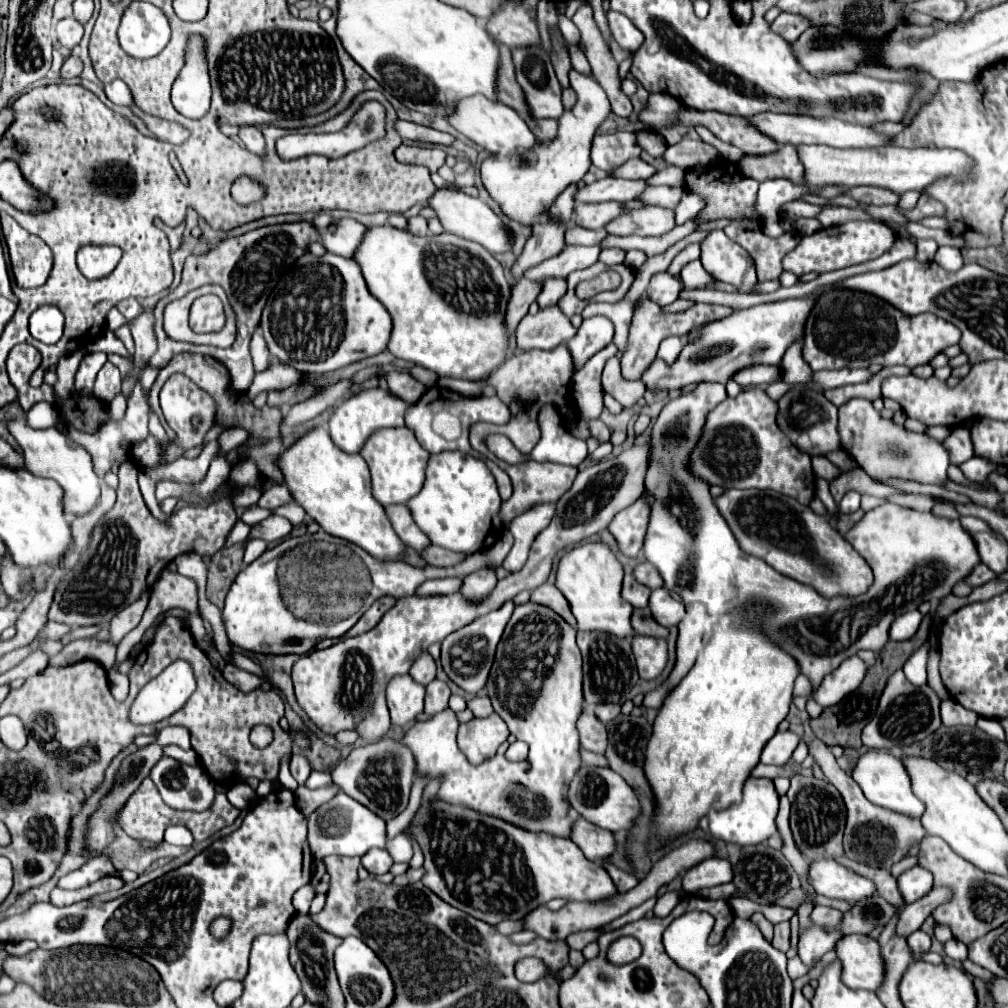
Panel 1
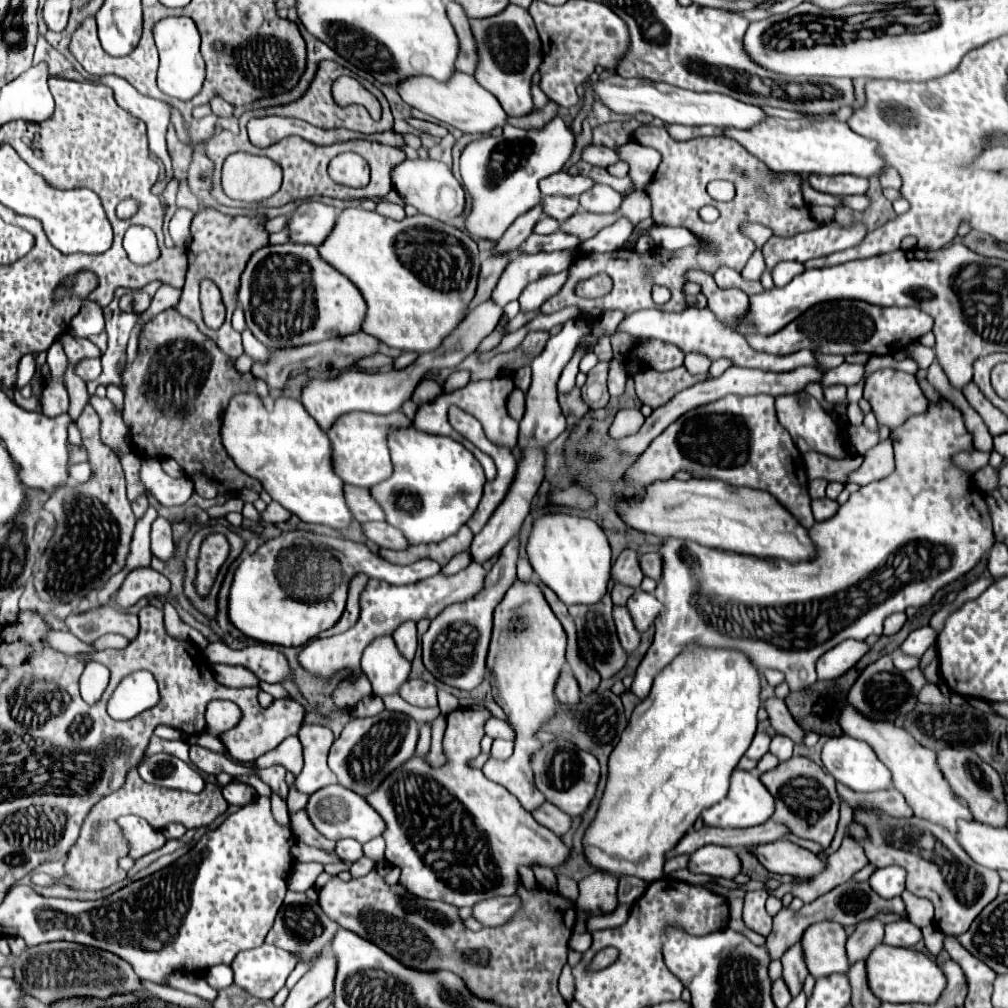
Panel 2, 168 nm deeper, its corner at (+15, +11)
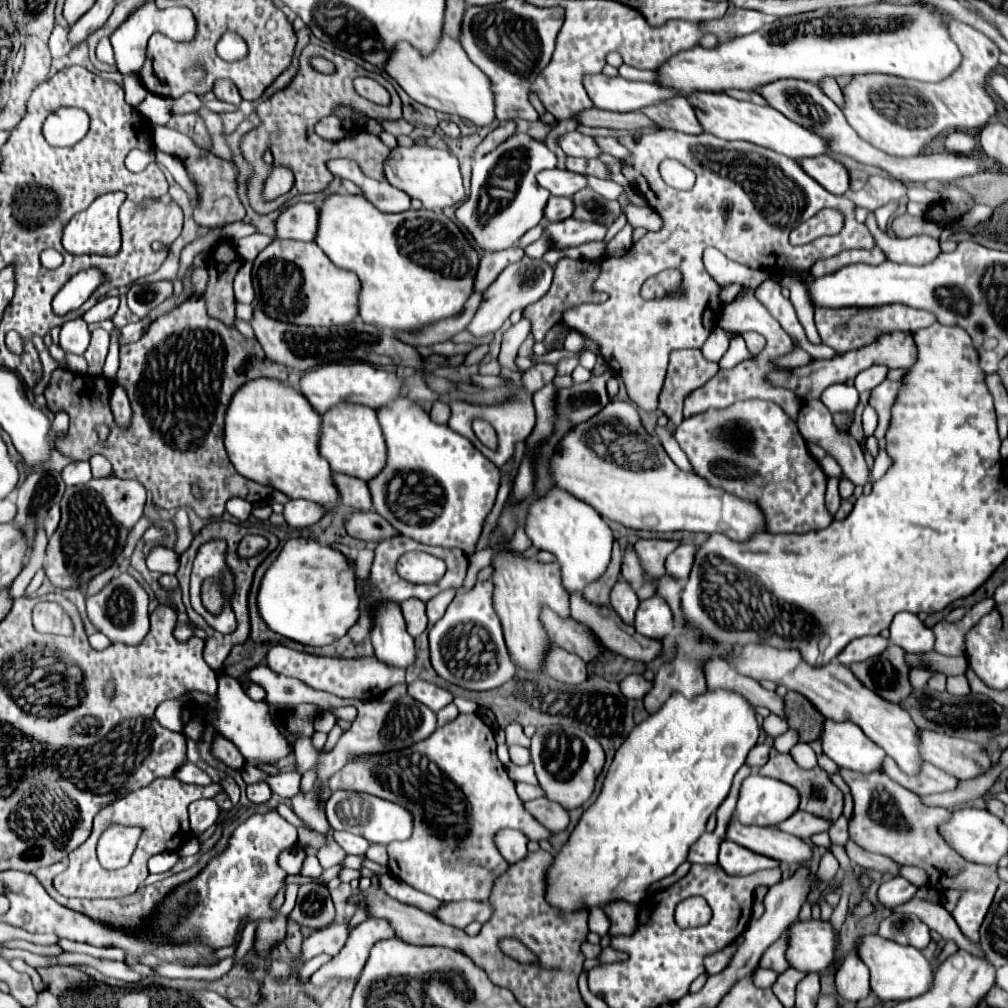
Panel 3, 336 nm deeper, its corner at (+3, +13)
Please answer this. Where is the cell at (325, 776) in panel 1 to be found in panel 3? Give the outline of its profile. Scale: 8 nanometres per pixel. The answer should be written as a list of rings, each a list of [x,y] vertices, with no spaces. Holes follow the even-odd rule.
[[[287,771],[287,773],[279,773],[279,775],[271,777],[269,785],[281,799],[291,799],[299,793],[299,781],[301,781],[301,777],[297,775],[297,771],[293,771],[293,773]]]

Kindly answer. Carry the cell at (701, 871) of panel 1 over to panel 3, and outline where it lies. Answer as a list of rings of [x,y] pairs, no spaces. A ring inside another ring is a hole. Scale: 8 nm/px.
[[[725,839],[719,847],[719,865],[729,875],[751,875],[761,869],[779,867],[779,861],[769,859],[765,855],[757,855],[757,853]]]

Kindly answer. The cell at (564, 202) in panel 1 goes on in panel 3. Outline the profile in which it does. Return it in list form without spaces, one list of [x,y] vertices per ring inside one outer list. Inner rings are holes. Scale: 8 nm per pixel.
[[[517,247],[497,251],[497,253],[485,253],[479,261],[479,269],[477,269],[475,283],[473,283],[473,293],[485,291],[509,263],[515,263],[523,255],[525,255],[523,249],[517,249]]]

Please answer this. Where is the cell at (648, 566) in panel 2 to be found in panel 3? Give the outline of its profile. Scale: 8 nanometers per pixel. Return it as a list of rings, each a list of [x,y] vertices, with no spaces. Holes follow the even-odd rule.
[[[681,545],[681,547],[677,547],[677,551],[673,551],[669,555],[669,559],[665,561],[667,573],[677,577],[679,581],[687,581],[689,571],[693,567],[693,559],[695,559],[695,545]]]

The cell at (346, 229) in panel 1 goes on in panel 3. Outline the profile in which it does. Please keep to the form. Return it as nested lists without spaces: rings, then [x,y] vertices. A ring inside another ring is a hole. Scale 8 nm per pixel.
[[[295,203],[289,205],[275,219],[275,231],[279,239],[313,241],[317,233],[319,209],[315,203]]]

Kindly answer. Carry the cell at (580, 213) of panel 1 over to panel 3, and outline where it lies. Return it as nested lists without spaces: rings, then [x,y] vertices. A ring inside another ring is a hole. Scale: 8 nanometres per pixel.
[[[551,197],[545,205],[545,219],[547,221],[561,221],[561,219],[567,219],[573,215],[573,201],[569,197]]]

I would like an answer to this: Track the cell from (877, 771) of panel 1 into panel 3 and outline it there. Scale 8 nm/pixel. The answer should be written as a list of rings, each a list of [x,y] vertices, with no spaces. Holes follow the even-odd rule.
[[[825,719],[823,723],[821,747],[839,767],[849,767],[861,773],[881,769],[885,757],[885,751],[869,741],[855,723],[837,723],[833,719]]]

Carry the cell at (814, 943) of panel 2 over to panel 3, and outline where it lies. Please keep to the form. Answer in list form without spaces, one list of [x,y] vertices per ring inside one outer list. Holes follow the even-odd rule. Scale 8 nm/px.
[[[795,921],[789,929],[785,959],[799,971],[821,973],[833,959],[833,929],[825,921]]]

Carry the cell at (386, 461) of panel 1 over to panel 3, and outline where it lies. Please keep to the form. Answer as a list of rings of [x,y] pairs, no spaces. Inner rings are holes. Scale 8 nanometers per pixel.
[[[337,403],[321,415],[319,453],[327,459],[331,471],[359,477],[363,481],[373,479],[385,465],[385,439],[377,423],[375,409],[353,403]]]

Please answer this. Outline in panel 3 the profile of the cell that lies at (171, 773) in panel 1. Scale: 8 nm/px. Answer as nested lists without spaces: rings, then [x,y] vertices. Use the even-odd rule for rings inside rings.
[[[189,761],[181,767],[181,771],[177,771],[175,777],[177,777],[179,781],[183,781],[183,783],[193,783],[193,785],[211,785],[211,777],[205,775],[199,767],[195,767],[195,765],[189,763]]]

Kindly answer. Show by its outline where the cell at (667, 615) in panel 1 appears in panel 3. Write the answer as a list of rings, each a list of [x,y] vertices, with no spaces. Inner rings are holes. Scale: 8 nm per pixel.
[[[651,597],[641,601],[637,613],[635,613],[635,631],[649,637],[649,639],[665,639],[673,627],[673,613],[669,605],[661,597]]]

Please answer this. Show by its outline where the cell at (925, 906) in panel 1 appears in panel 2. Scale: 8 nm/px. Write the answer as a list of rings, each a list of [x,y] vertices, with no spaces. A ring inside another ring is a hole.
[[[869,919],[857,925],[855,933],[849,935],[847,941],[851,963],[855,963],[857,957],[869,957],[869,953],[883,941],[883,929],[885,923],[879,919]]]

